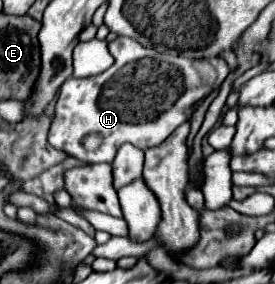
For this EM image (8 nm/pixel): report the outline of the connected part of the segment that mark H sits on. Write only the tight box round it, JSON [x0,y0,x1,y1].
[48,37,230,163]

